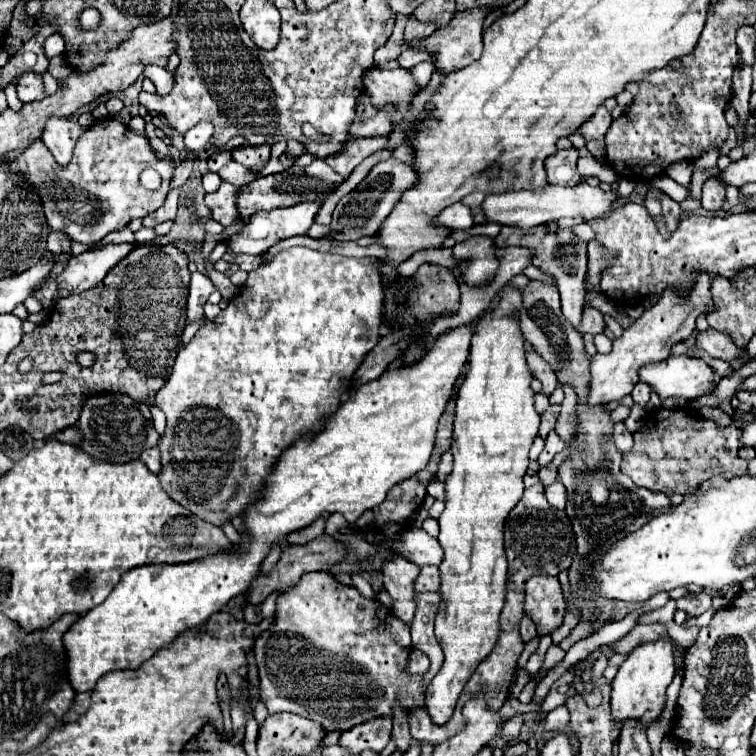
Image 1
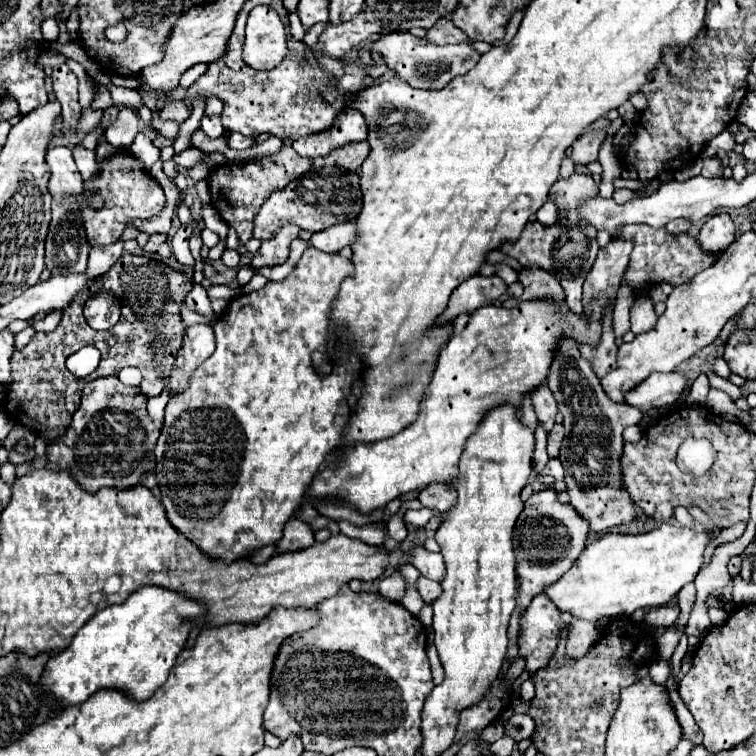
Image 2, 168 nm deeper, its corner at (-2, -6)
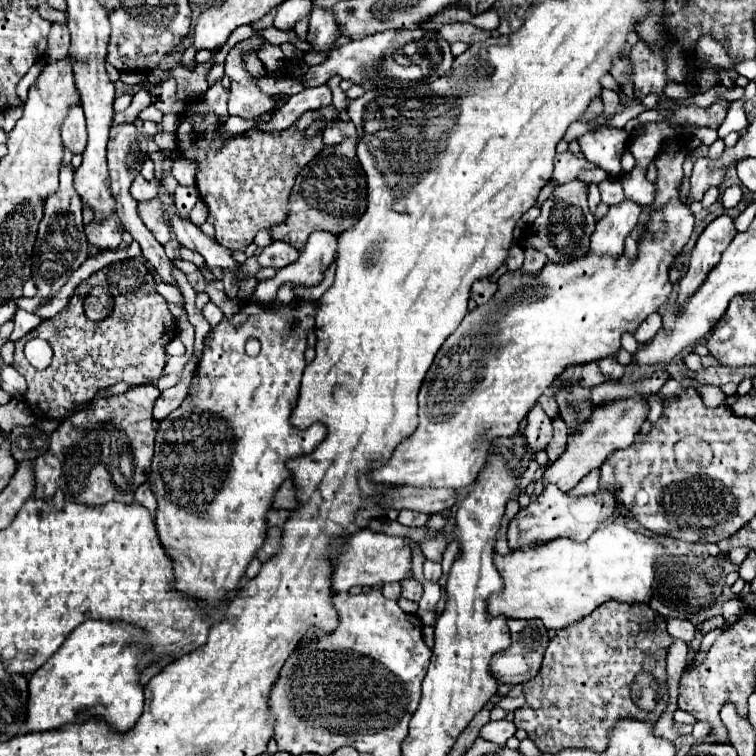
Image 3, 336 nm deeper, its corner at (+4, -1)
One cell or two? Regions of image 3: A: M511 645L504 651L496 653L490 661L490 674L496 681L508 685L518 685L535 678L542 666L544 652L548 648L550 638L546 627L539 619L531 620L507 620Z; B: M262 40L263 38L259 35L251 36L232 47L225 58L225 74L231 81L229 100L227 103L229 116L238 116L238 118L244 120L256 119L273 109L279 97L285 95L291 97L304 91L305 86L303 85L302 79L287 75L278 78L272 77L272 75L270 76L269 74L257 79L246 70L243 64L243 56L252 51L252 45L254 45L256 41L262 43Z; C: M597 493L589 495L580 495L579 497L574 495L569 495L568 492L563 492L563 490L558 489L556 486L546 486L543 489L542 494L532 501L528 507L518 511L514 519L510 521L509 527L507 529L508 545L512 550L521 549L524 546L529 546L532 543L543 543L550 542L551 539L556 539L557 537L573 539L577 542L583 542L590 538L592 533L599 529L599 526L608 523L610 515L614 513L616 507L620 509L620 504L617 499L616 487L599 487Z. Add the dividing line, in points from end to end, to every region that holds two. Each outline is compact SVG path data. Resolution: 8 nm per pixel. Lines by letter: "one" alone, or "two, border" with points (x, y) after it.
A: one
B: two, border (257, 79), (256, 84), (267, 95), (274, 95), (277, 98)
C: one

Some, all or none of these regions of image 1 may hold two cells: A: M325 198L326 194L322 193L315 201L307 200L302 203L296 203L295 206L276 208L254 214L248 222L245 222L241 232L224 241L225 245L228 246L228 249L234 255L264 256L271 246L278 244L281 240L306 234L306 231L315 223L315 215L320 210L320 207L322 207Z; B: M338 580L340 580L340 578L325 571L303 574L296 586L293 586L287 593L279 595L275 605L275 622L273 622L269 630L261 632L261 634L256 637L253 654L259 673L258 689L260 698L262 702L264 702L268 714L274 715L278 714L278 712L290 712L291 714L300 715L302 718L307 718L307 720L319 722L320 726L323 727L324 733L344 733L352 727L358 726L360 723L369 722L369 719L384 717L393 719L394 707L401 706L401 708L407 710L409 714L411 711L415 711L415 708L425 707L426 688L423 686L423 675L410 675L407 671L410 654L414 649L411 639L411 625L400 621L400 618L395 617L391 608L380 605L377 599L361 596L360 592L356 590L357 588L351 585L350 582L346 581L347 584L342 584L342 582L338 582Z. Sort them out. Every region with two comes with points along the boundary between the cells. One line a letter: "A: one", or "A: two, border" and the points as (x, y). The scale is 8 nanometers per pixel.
A: one
B: one

